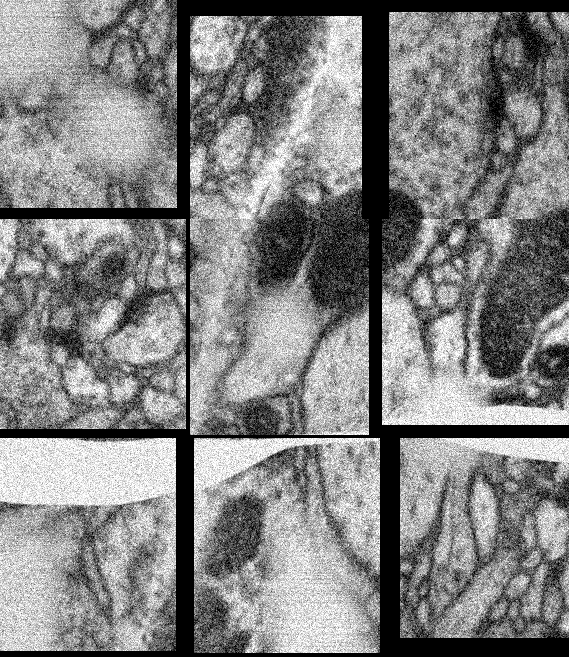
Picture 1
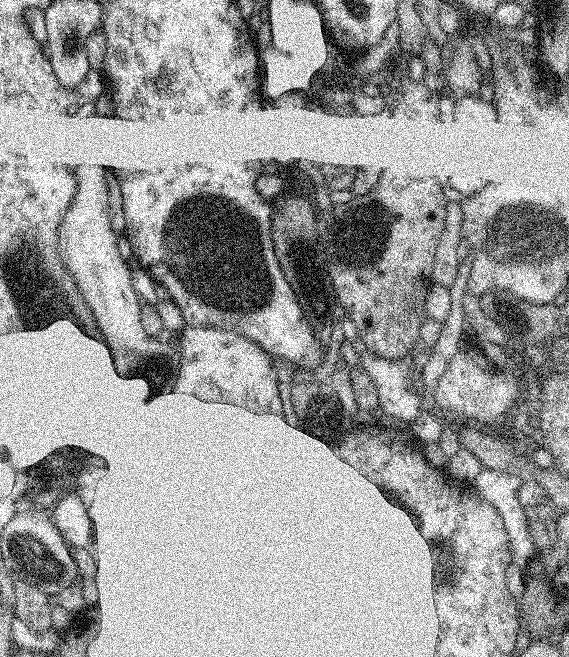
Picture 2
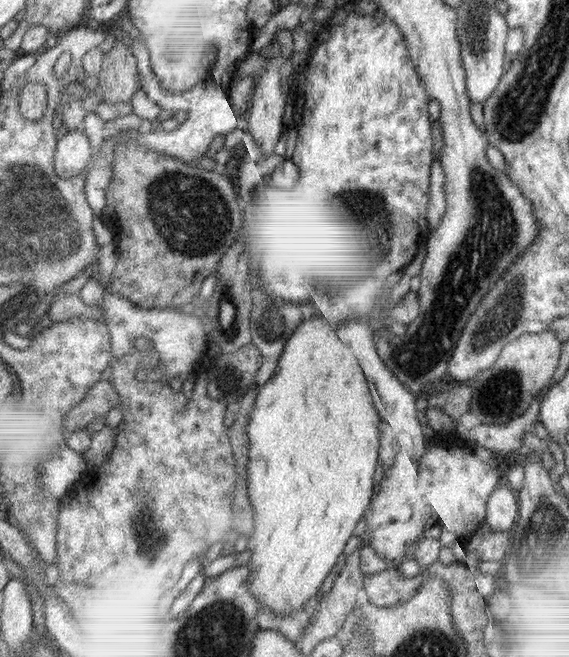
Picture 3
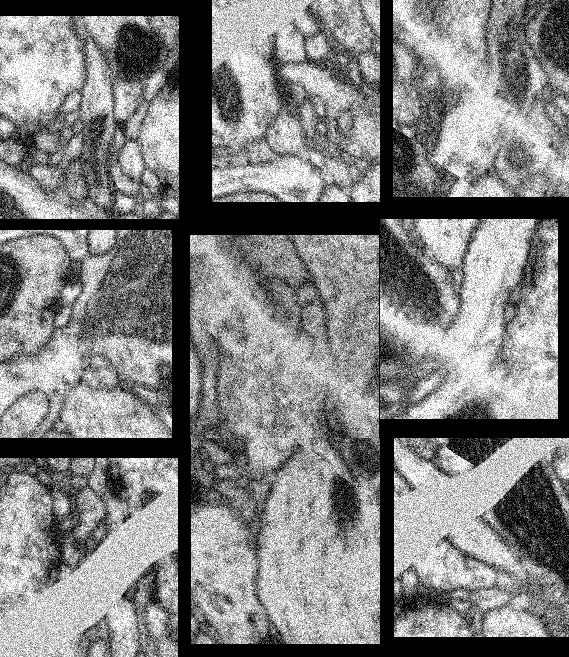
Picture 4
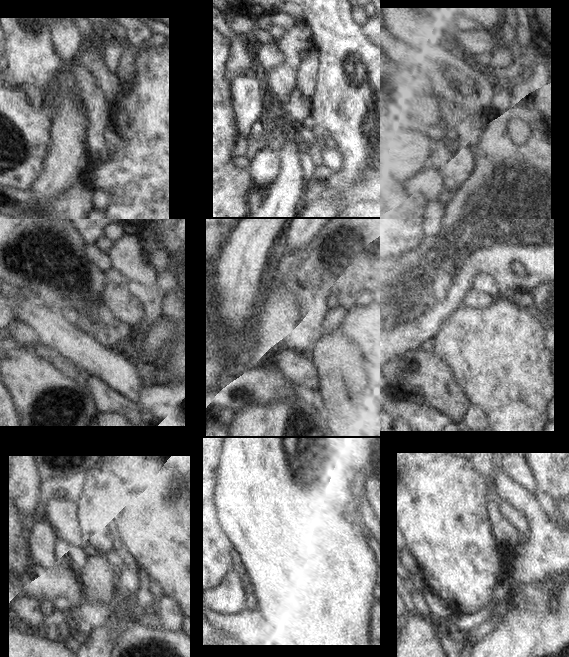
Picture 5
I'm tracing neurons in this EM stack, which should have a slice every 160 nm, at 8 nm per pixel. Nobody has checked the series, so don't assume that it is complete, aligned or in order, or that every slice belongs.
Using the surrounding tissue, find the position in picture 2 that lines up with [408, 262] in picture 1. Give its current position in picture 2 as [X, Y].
[185, 293]

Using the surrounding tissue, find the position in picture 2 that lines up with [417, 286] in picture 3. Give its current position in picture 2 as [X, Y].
[142, 300]

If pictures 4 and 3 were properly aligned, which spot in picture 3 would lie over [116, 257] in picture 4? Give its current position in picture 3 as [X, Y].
[59, 191]

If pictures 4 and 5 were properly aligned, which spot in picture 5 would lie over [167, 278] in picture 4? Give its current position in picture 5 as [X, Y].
[538, 207]

